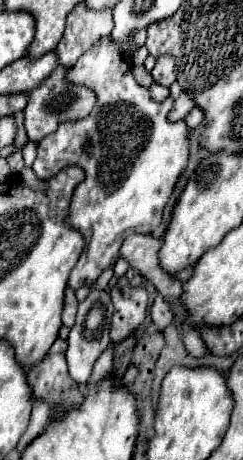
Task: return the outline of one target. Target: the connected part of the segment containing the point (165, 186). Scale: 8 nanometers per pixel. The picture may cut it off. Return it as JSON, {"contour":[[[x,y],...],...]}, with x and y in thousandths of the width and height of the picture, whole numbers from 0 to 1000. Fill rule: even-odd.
{"contour":[[[453,78],[412,83],[354,117],[337,117],[337,126],[321,126],[313,143],[288,148],[272,170],[305,183],[354,178],[354,187],[395,200],[403,230],[370,243],[362,257],[321,265],[255,265],[222,291],[165,304],[156,339],[132,357],[132,370],[156,383],[230,378],[263,361],[329,361],[354,374],[354,391],[313,409],[313,430],[296,430],[280,487],[329,500],[362,526],[354,617],[379,622],[412,591],[486,565],[486,543],[543,504],[626,509],[626,500],[667,483],[667,461],[708,426],[716,400],[774,357],[782,283],[757,261],[691,265],[683,252],[716,226],[716,213],[691,209],[675,222],[642,222],[617,209],[617,191],[593,191],[551,174],[543,139],[510,126],[486,100],[469,100],[469,87]]]}

